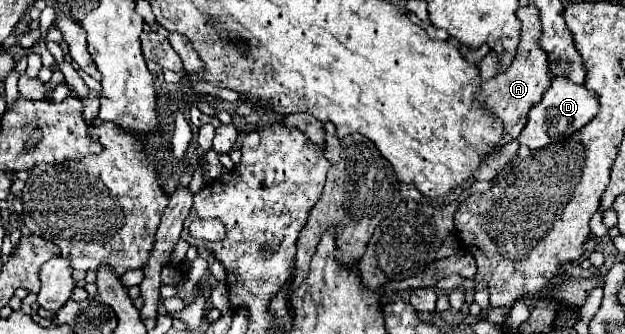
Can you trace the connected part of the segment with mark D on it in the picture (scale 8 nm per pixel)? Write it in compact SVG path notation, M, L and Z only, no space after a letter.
M562 77L552 79L552 85L544 93L542 101L534 109L530 109L528 123L522 129L518 143L526 145L530 149L540 149L554 141L560 141L562 137L570 137L574 131L578 131L588 121L592 121L596 117L598 109L600 109L600 105L598 105L596 97L584 85L574 85L572 81L566 81Z

